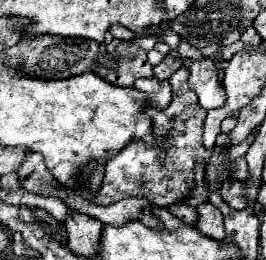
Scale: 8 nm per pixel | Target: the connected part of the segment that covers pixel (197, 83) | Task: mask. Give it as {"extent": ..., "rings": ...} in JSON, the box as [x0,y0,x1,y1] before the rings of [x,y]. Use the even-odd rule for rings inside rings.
{"extent":[170,50,226,110],"rings":[[[170,50],[170,56],[184,60],[184,64],[188,62],[188,84],[192,86],[192,90],[198,94],[200,106],[206,110],[212,108],[222,108],[226,102],[226,94],[224,94],[224,86],[220,84],[220,80],[216,78],[216,66],[212,60],[204,58],[204,60],[190,60],[190,58],[182,58],[178,54],[178,50]]]}

